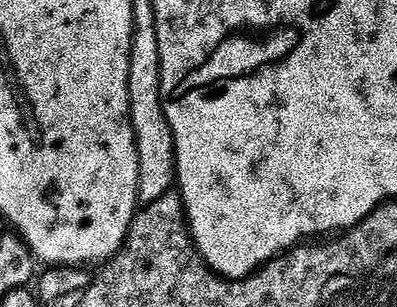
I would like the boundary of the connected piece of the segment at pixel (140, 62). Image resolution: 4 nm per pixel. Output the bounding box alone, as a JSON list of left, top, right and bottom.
[131,39,177,206]

